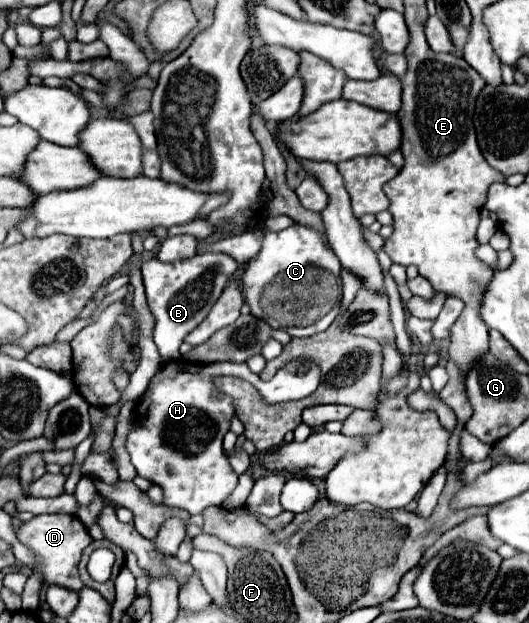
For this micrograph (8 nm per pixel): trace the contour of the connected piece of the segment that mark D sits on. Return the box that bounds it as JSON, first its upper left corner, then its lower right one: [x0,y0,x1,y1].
[17,515,93,591]

